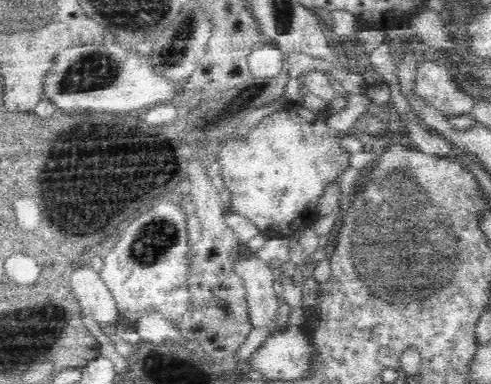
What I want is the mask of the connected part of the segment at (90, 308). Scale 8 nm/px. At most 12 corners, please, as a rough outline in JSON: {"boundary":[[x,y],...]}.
{"boundary":[[92,267],[73,271],[71,286],[81,312],[106,339],[120,321],[110,288]]}

